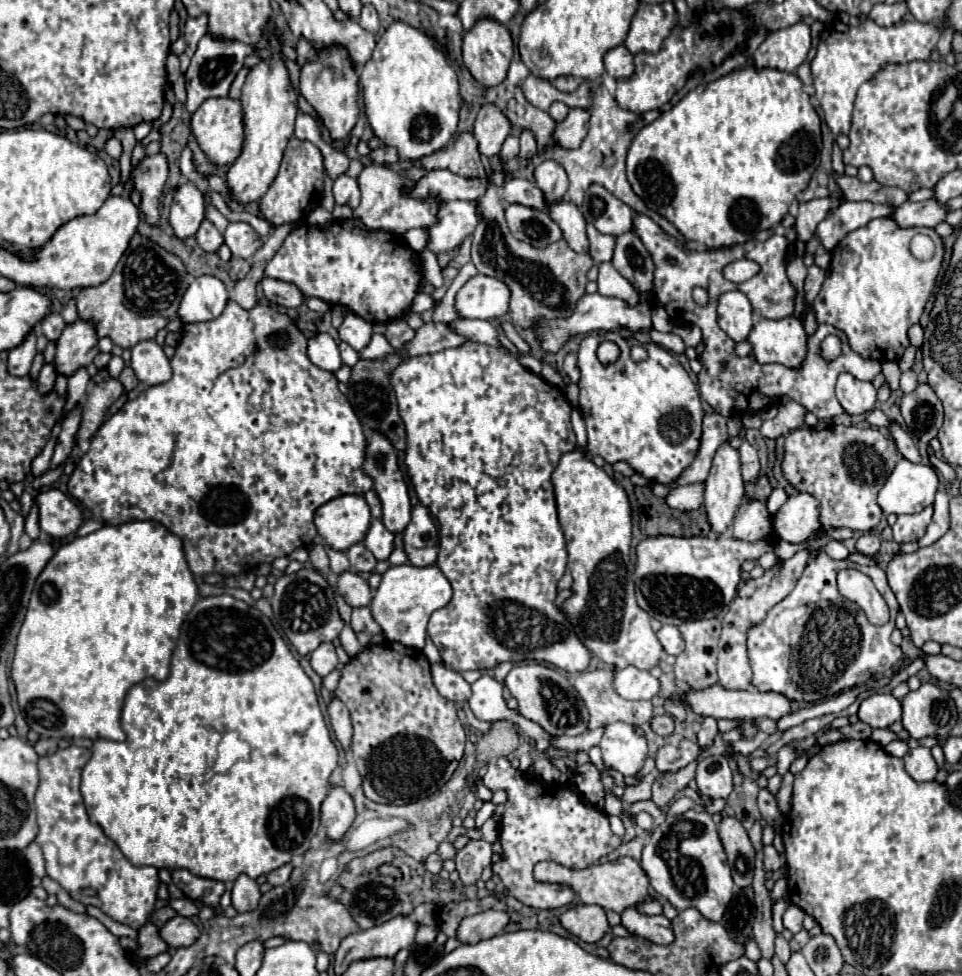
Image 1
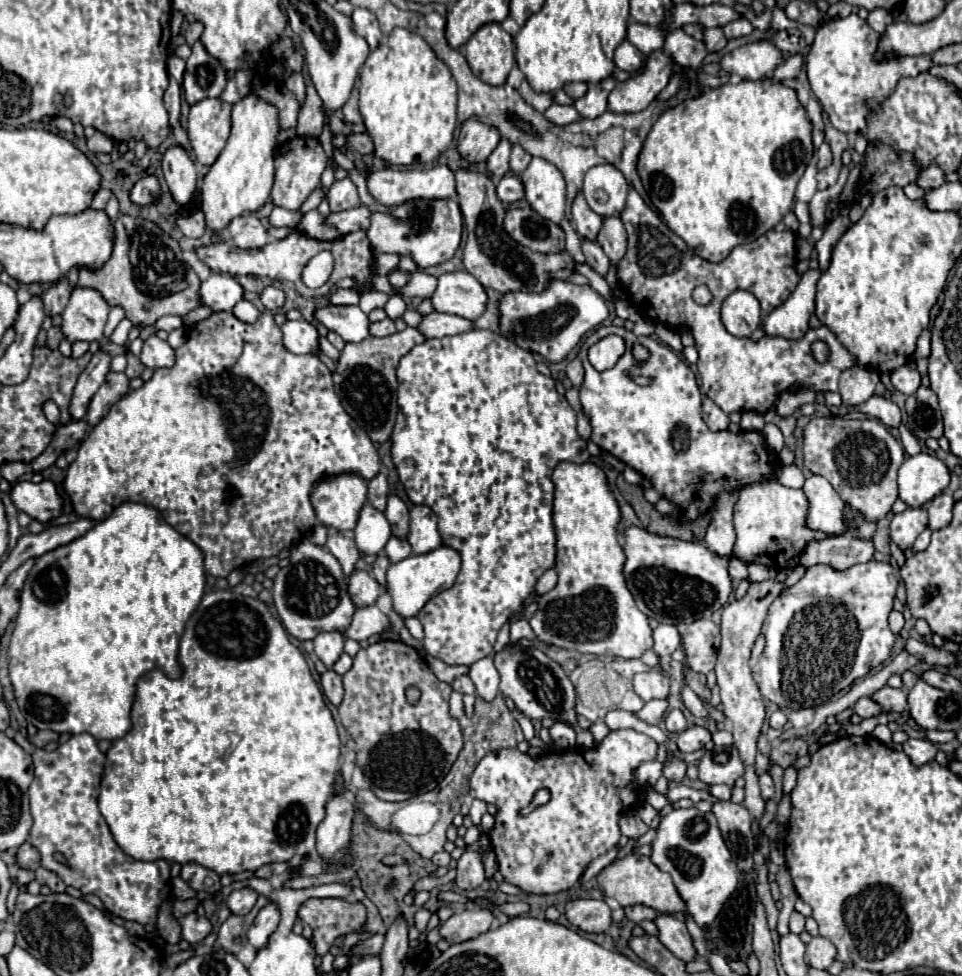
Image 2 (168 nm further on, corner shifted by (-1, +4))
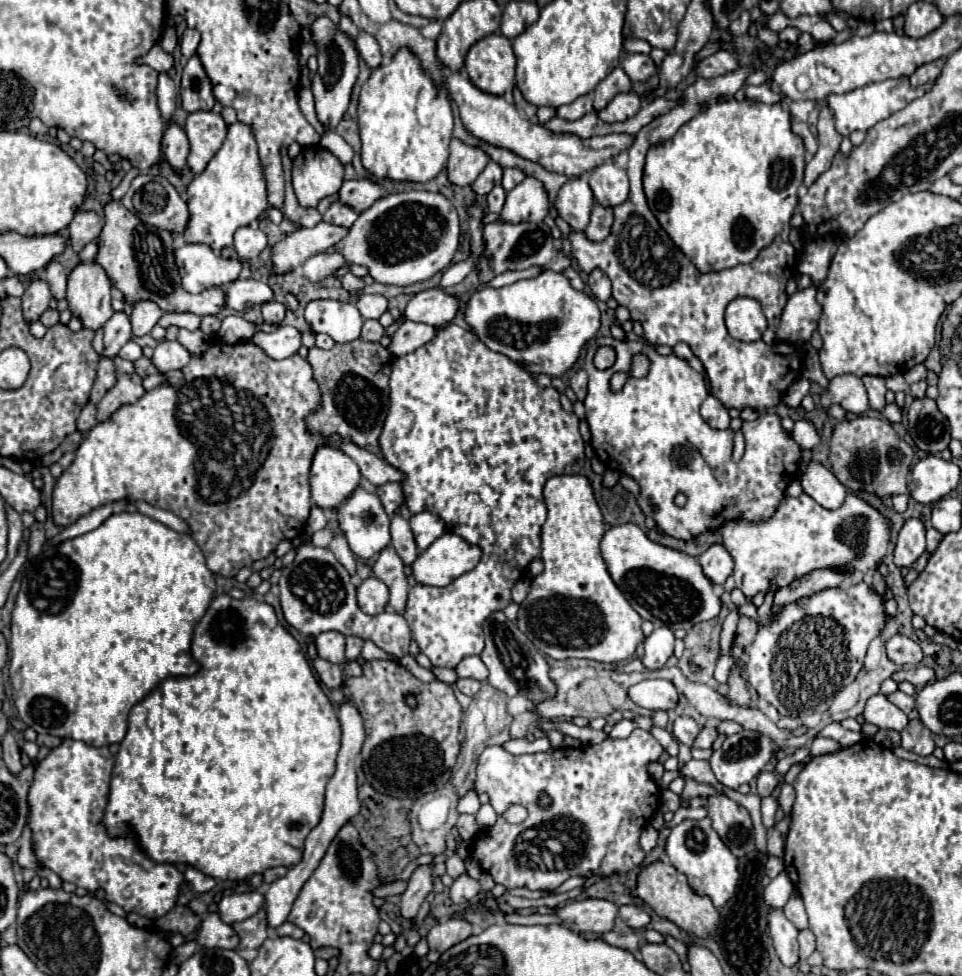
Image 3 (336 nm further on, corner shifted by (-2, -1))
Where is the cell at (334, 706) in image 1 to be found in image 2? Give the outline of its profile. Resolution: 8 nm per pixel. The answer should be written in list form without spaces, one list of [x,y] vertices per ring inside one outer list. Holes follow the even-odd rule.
[[[328,670],[326,674],[322,674],[322,690],[324,690],[324,696],[334,704],[338,706],[344,698],[344,688],[342,688],[342,678],[334,672],[334,670]]]

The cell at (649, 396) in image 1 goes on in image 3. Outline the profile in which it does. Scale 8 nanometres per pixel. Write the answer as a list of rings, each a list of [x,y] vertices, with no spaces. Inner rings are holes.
[[[599,337],[589,345],[583,369],[589,375],[585,409],[591,445],[605,467],[625,473],[639,483],[641,493],[637,505],[657,521],[661,531],[675,539],[689,541],[699,533],[723,527],[723,523],[735,519],[759,523],[775,515],[787,485],[799,475],[801,465],[801,447],[791,439],[791,433],[781,427],[777,413],[761,413],[755,421],[745,421],[745,455],[735,463],[731,461],[735,433],[731,429],[711,429],[703,421],[699,407],[707,397],[707,385],[703,375],[693,371],[685,359],[675,355],[663,357],[643,341]],[[603,345],[613,347],[617,359],[609,369],[599,371],[593,365],[593,355]],[[637,353],[649,357],[649,373],[639,379],[627,377],[625,387],[619,393],[611,393],[611,375],[615,371],[627,373]],[[711,469],[715,475],[711,475]],[[651,487],[655,487],[655,495],[651,495]],[[677,493],[687,495],[687,503],[681,509],[673,503]],[[653,505],[657,511],[653,511]]]

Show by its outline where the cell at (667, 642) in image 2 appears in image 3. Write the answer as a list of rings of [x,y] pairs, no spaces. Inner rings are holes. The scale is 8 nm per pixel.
[[[669,627],[655,629],[645,639],[645,655],[643,655],[641,663],[651,671],[665,667],[667,659],[673,655],[673,641],[675,641],[675,637]]]

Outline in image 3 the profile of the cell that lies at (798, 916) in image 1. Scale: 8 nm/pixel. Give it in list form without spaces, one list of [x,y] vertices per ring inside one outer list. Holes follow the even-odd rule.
[[[793,893],[789,897],[789,901],[783,907],[783,913],[797,929],[807,929],[807,925],[809,925],[807,923],[807,913],[805,913],[805,907],[803,907],[803,901],[801,901],[799,893]]]

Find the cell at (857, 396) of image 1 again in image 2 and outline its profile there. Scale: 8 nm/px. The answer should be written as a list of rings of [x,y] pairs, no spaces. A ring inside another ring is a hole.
[[[854,366],[842,372],[840,376],[840,396],[846,406],[864,404],[874,396],[874,388],[880,382],[880,376],[874,370],[862,370],[862,366]]]

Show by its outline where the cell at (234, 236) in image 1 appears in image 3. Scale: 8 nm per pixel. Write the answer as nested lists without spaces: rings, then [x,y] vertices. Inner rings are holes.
[[[239,227],[235,231],[235,243],[233,243],[237,255],[245,261],[253,261],[259,257],[259,253],[267,247],[267,237],[257,227]]]

